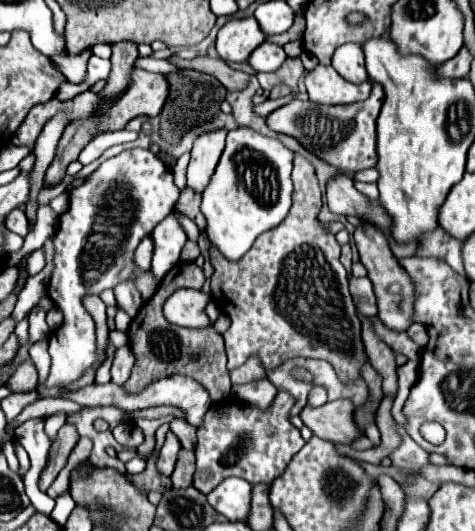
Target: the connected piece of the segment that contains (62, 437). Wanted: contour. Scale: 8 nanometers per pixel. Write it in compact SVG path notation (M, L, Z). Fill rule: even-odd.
M64 425L58 431L58 435L56 435L52 447L50 447L48 463L46 463L46 467L44 467L42 475L40 475L40 483L38 483L40 491L46 491L52 485L52 481L56 479L56 475L60 473L60 469L66 465L68 455L72 453L74 445L78 443L78 437L80 435L76 433L76 427L74 425Z

